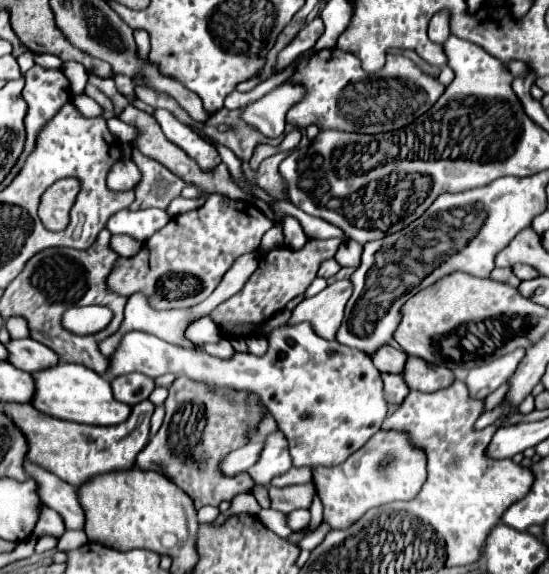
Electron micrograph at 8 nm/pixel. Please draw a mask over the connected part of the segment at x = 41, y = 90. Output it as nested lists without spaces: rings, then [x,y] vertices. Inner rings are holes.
[[[33,66],[25,74],[23,98],[27,102],[27,142],[21,162],[27,160],[31,150],[35,150],[39,132],[49,124],[49,120],[71,100],[69,80],[61,70],[47,70]]]

